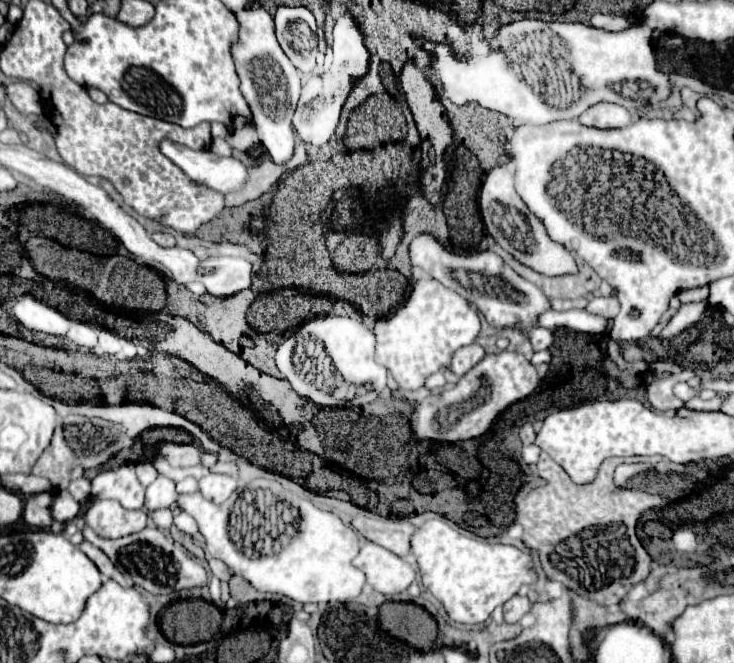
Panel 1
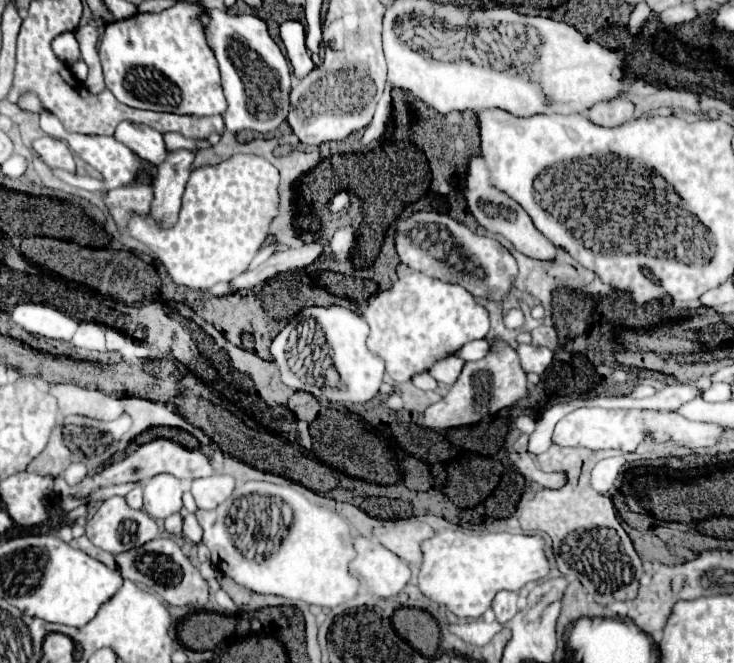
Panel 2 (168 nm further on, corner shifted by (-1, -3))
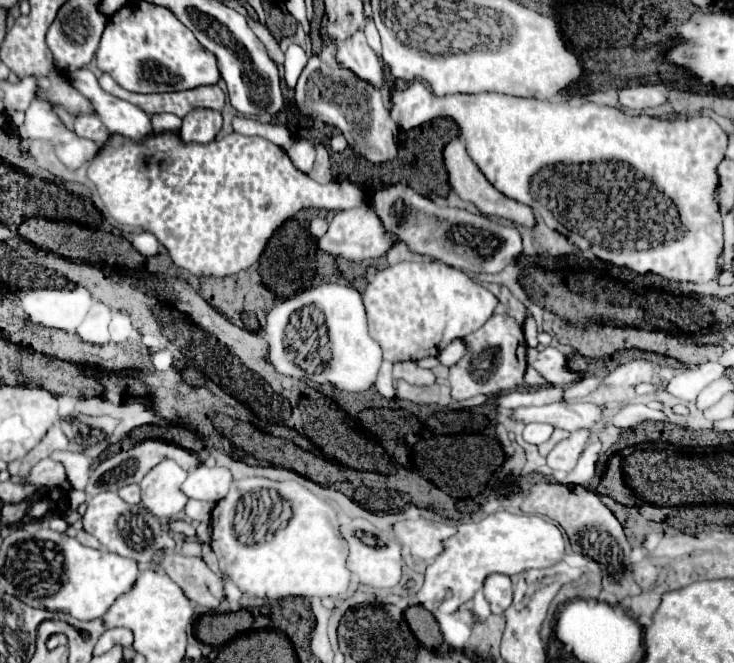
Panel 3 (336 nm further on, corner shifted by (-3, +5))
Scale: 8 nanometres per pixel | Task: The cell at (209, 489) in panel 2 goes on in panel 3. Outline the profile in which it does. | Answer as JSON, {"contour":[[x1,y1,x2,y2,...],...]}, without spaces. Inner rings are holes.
{"contour":[[203,466,191,470,183,484,183,492,195,500,221,500,231,486,231,472,219,466]]}

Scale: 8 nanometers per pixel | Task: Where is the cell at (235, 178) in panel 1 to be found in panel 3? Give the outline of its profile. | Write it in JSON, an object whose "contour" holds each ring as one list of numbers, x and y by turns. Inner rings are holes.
{"contour":[[79,68,69,78,71,78,71,84,93,104,95,114,99,116,103,126,107,126,107,130,117,132,131,140,141,140,153,134,149,116,143,110,139,110,139,106,107,94,99,86,91,70]]}

